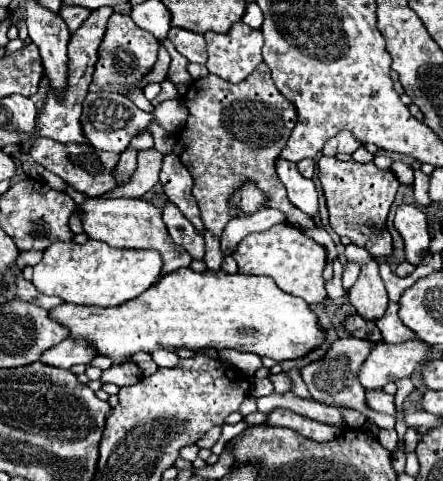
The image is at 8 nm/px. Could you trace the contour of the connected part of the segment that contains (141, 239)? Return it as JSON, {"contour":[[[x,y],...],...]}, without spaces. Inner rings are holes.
{"contour":[[[89,199],[85,205],[77,205],[77,209],[81,209],[85,213],[83,229],[91,239],[105,241],[111,247],[119,247],[119,249],[155,249],[155,251],[159,251],[163,257],[161,275],[177,271],[181,267],[189,267],[189,263],[193,261],[191,255],[183,247],[177,247],[173,243],[173,239],[169,239],[167,227],[161,217],[161,209],[157,209],[149,201],[143,201],[143,199]]]}

